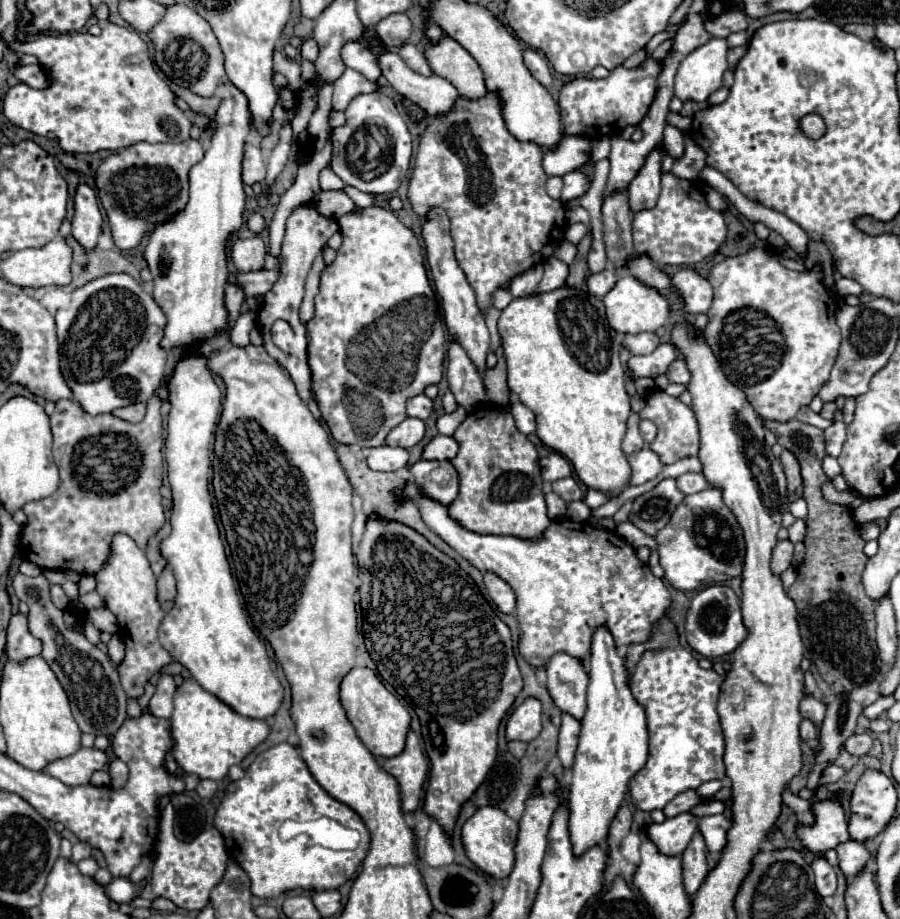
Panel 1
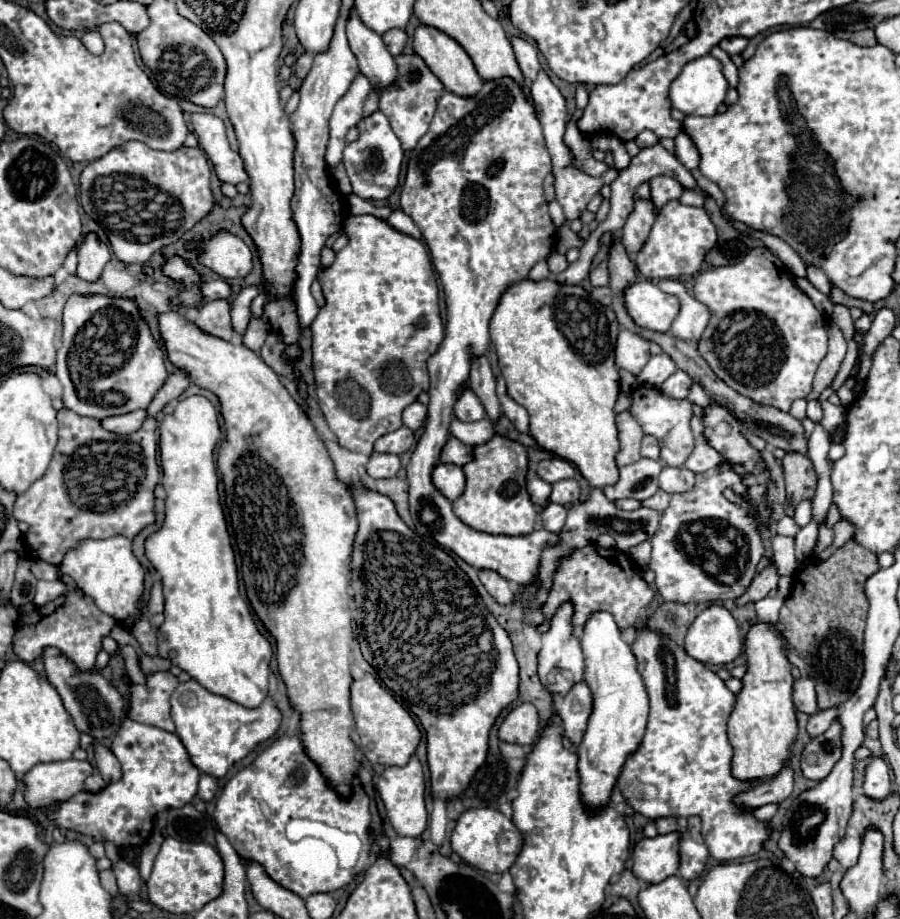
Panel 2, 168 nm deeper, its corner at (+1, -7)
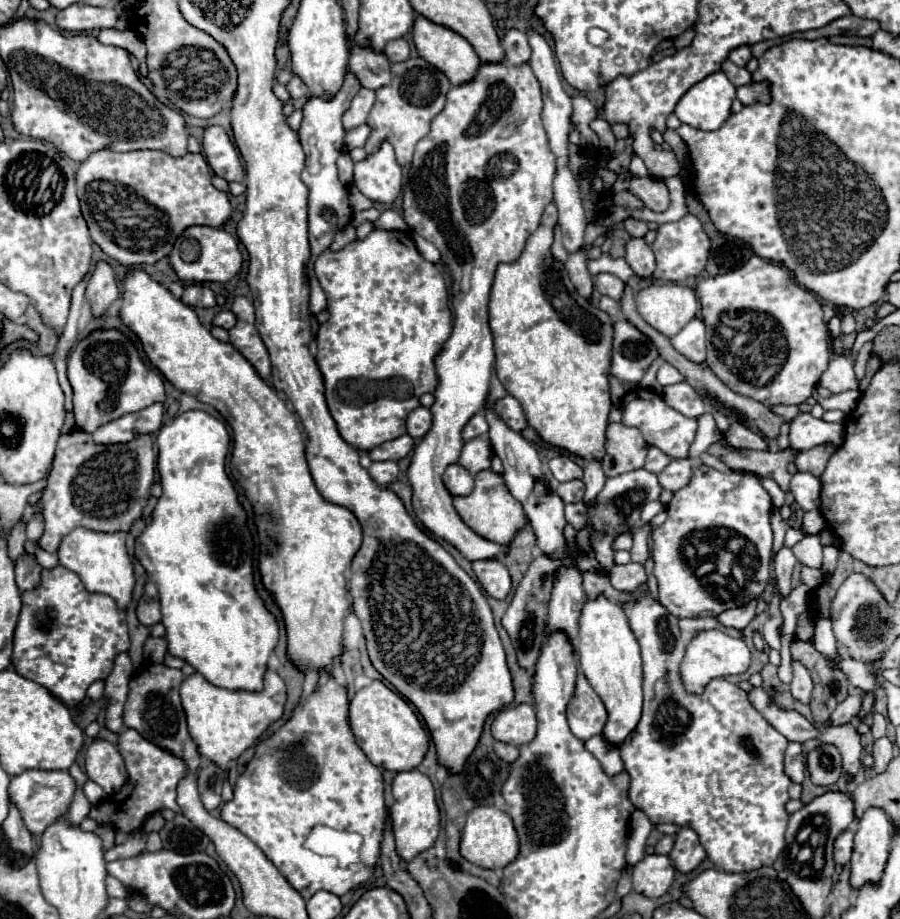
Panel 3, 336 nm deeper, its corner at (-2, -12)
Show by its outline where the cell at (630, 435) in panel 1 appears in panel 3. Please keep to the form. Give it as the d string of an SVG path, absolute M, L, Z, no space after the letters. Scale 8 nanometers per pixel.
M608 424L606 430L606 456L602 460L608 478L638 470L644 466L648 444L638 428L626 424Z

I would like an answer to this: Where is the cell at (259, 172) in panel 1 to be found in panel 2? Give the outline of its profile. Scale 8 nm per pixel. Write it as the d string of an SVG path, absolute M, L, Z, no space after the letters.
M195 113L191 115L191 123L199 137L201 149L207 153L207 157L215 167L219 181L233 183L233 185L241 181L249 181L249 175L243 169L241 155L229 147L223 121L215 115Z

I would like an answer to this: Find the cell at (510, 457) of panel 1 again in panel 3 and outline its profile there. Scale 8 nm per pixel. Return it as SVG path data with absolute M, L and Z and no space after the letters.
M492 470L478 472L474 490L468 496L454 498L454 508L460 514L460 518L466 522L466 526L470 526L482 538L498 544L508 544L528 522L522 504L510 494L508 486L502 480L502 474L496 474Z

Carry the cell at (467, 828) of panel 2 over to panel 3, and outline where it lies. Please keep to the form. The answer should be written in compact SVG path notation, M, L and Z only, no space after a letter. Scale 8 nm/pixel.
M480 806L468 814L462 836L460 836L460 854L468 862L472 862L480 868L496 870L496 868L508 866L518 856L518 850L520 850L518 834L514 830L512 818L506 812L502 812L494 806Z

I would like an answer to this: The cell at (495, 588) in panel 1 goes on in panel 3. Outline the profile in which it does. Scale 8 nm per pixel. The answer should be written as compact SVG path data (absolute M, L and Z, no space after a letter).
M478 560L472 562L472 570L480 580L482 588L496 600L504 600L510 594L512 580L506 566L500 560Z

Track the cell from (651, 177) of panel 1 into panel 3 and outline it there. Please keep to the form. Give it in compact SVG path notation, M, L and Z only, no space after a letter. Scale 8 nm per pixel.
M630 238L626 244L626 262L638 276L652 276L654 272L654 252L644 238Z

